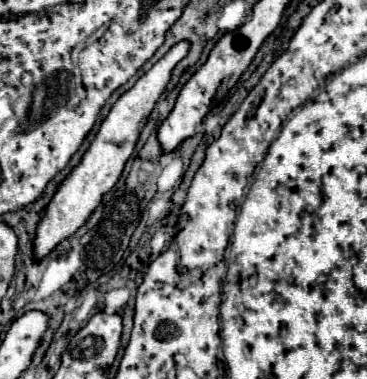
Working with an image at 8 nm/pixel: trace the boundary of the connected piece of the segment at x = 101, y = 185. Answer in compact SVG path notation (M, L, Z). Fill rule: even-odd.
M180 41L176 43L160 61L156 61L152 65L150 71L146 71L136 83L134 87L130 87L110 109L110 113L106 115L106 119L100 125L100 131L96 133L96 139L90 143L88 151L84 153L80 165L62 181L62 185L58 187L54 199L50 201L46 215L42 217L40 225L38 225L38 233L36 233L36 241L34 241L34 255L36 259L42 259L44 255L48 255L62 239L68 239L74 231L78 231L78 227L84 225L84 221L90 217L90 213L100 205L102 197L116 185L116 181L122 175L124 163L130 159L130 155L134 153L138 135L142 131L142 127L146 125L148 115L152 113L156 101L160 99L160 95L164 93L172 69L188 55L190 51L190 41Z

